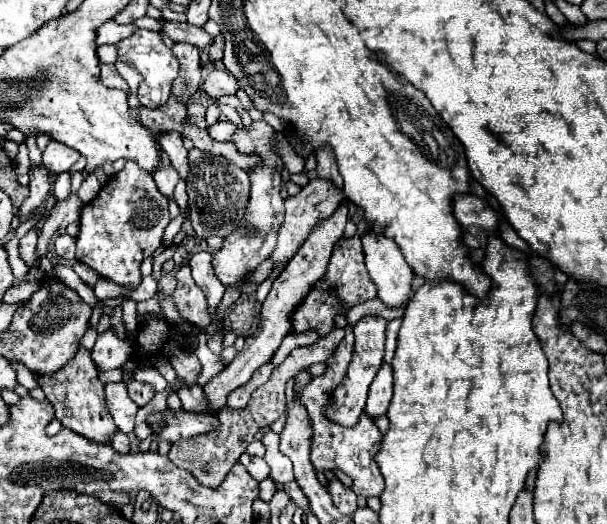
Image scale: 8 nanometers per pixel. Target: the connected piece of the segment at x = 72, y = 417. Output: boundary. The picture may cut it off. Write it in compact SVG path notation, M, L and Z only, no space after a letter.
M80 349L70 363L66 363L62 369L50 375L34 375L36 383L42 387L46 399L52 403L56 411L56 419L70 431L90 439L92 443L110 443L112 435L118 431L114 419L110 419L110 413L106 411L104 403L104 385L98 379L98 369L94 369L94 361L90 359L90 353Z

